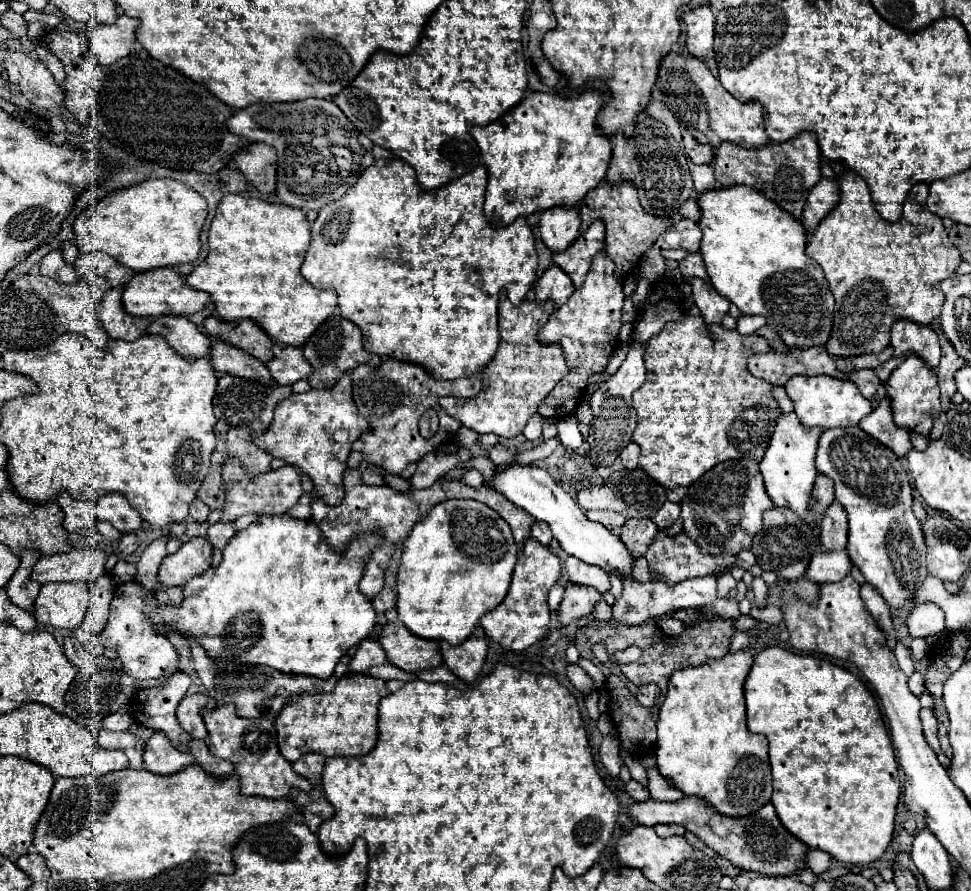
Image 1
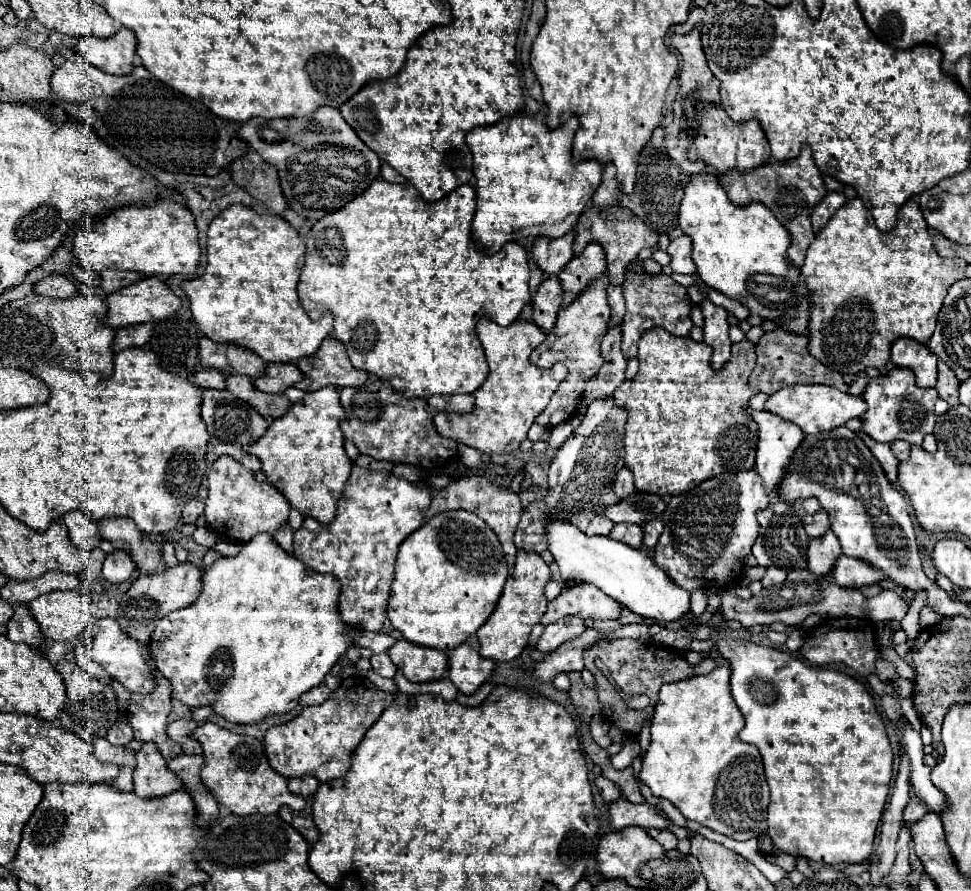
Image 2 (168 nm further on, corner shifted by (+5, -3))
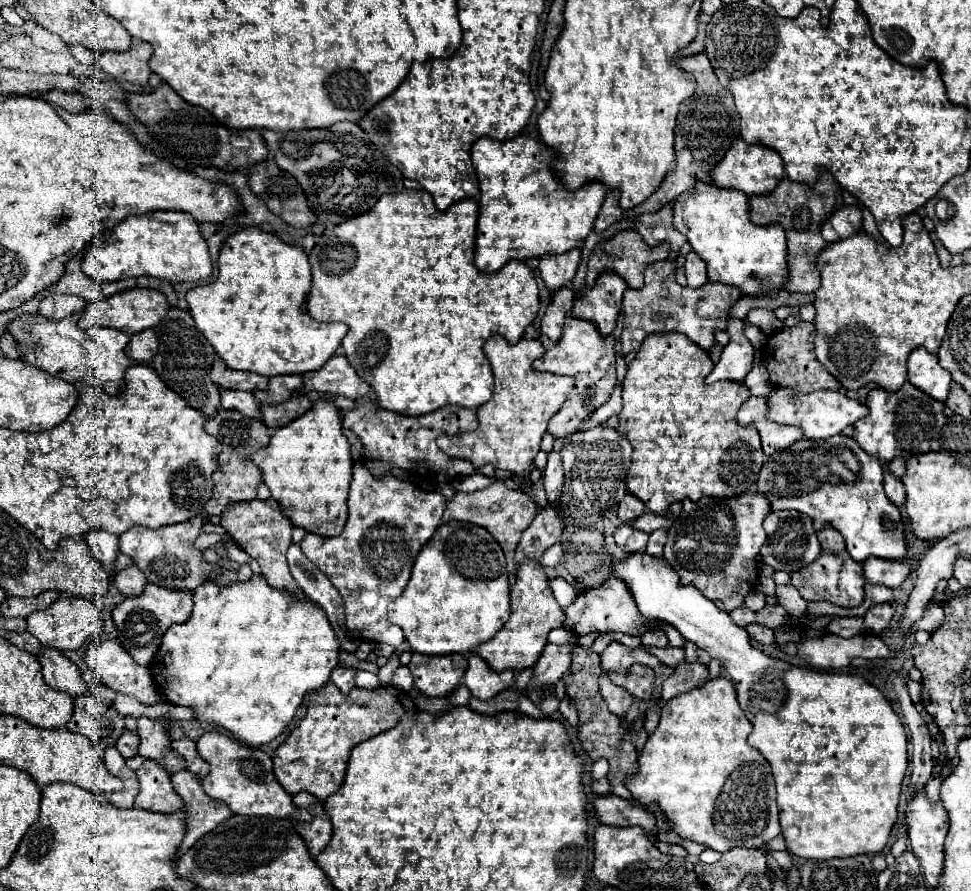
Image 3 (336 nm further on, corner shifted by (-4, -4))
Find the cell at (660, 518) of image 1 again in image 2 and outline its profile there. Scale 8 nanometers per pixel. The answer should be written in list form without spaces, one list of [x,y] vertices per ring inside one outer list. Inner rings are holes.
[[[653,519],[651,523],[645,523],[645,525],[643,525],[643,531],[645,531],[643,545],[653,549],[653,547],[657,545],[657,541],[659,541],[661,531],[663,531],[663,521],[661,521],[661,519]]]

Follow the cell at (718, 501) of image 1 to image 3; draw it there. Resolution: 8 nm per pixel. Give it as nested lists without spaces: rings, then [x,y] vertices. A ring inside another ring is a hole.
[[[742,494],[736,498],[702,498],[700,502],[684,500],[682,514],[668,530],[664,560],[676,568],[680,584],[696,586],[706,598],[720,600],[728,612],[744,604],[744,596],[758,584],[760,548],[766,540],[762,528],[770,512],[766,496]]]

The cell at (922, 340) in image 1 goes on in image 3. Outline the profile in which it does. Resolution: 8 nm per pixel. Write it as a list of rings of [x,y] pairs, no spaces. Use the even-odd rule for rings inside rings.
[[[916,348],[908,358],[908,382],[934,400],[944,402],[950,392],[952,376],[938,364],[938,356],[926,348]]]

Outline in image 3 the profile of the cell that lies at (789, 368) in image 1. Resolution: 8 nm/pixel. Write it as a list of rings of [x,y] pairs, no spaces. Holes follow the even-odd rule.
[[[798,322],[792,328],[782,328],[772,334],[764,346],[764,362],[774,386],[792,388],[800,394],[808,394],[814,390],[840,390],[840,384],[814,356],[814,336],[816,328],[812,322]]]

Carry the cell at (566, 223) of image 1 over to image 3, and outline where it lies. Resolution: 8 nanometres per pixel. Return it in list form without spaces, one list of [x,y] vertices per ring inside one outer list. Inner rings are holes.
[[[570,250],[560,256],[544,256],[540,260],[540,278],[544,280],[550,292],[556,292],[564,286],[572,286],[572,278],[576,276],[580,264],[580,250]]]

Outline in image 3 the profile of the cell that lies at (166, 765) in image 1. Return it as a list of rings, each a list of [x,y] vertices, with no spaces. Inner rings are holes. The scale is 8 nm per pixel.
[[[144,760],[144,764],[136,770],[140,792],[136,796],[136,808],[158,812],[158,814],[172,814],[182,808],[180,796],[176,796],[170,774],[160,768],[154,760]]]

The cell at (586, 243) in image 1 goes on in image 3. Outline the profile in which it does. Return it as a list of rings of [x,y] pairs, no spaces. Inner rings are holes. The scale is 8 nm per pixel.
[[[606,272],[596,280],[594,288],[586,288],[580,296],[576,296],[572,314],[596,324],[600,336],[610,336],[622,312],[622,296],[626,288],[628,286],[620,276]]]

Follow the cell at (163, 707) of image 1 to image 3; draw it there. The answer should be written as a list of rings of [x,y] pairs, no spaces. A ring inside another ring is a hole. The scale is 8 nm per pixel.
[[[138,718],[138,736],[140,736],[140,748],[138,748],[140,756],[156,760],[168,774],[186,768],[184,758],[176,756],[174,750],[170,748],[170,738],[160,720]]]

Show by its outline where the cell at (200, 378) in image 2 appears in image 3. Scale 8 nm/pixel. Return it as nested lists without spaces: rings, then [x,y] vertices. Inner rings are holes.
[[[222,392],[222,408],[224,410],[238,410],[248,418],[262,420],[258,400],[248,392]]]

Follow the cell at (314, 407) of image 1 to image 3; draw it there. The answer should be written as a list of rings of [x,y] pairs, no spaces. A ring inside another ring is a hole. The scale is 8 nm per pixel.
[[[320,400],[292,424],[274,430],[266,448],[254,452],[252,462],[262,472],[262,482],[280,504],[282,514],[306,532],[336,536],[348,518],[348,490],[352,480],[352,458],[346,436],[342,434],[340,410],[332,400]]]

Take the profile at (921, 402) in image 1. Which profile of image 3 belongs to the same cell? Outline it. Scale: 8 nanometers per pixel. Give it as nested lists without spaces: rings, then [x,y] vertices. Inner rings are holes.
[[[906,382],[898,392],[886,392],[882,388],[870,390],[866,406],[868,406],[868,416],[854,424],[852,438],[860,444],[860,448],[864,448],[864,452],[876,456],[882,462],[892,462],[896,456],[910,458],[928,452],[930,440],[938,436],[938,432],[946,422],[946,416],[942,414],[944,402],[926,396],[910,382]]]

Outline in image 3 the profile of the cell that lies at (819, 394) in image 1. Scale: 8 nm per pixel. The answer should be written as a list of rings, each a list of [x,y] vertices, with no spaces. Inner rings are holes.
[[[774,388],[768,398],[768,420],[776,424],[790,424],[802,428],[808,440],[824,440],[834,434],[840,434],[846,426],[854,424],[856,420],[868,416],[868,408],[858,400],[848,398],[844,392],[832,390],[818,390],[810,394],[792,394],[790,390]]]

